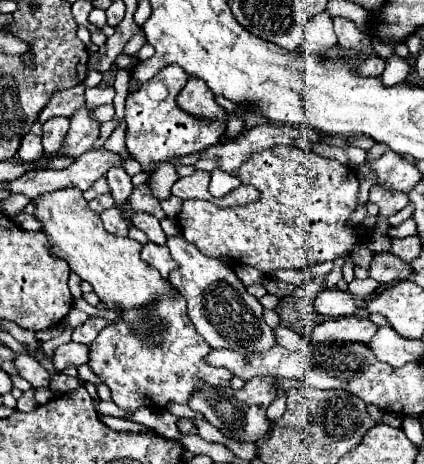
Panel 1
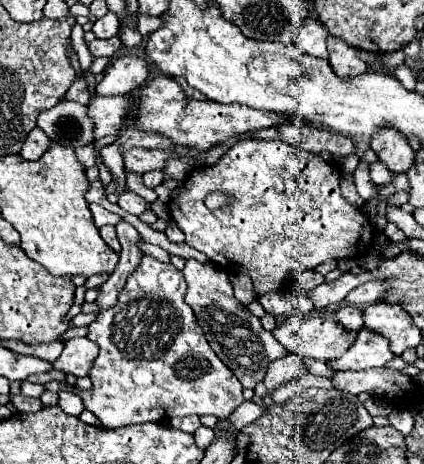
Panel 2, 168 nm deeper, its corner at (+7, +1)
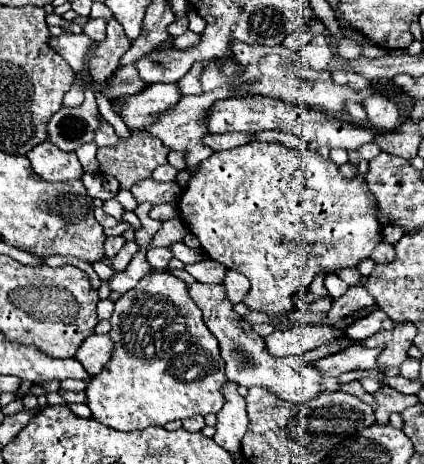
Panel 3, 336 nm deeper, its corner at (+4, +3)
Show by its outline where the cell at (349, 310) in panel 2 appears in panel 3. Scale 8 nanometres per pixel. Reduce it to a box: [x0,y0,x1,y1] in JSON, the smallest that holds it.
[346,309,394,341]

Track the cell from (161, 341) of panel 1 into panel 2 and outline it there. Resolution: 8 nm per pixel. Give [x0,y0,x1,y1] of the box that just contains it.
[45,255,243,429]

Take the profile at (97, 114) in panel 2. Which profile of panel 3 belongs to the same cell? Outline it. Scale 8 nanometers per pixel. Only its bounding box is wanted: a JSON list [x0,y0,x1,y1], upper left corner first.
[122,83,182,129]

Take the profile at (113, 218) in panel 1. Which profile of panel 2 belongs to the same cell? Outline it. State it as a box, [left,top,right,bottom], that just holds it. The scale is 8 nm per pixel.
[99,225,121,253]

